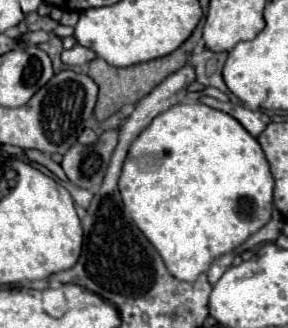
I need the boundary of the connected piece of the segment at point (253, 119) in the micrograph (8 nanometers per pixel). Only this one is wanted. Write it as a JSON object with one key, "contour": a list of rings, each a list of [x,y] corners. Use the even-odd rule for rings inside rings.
{"contour":[[[202,97],[200,101],[202,101],[204,105],[208,105],[208,107],[212,107],[212,109],[220,109],[220,111],[232,115],[232,117],[238,119],[238,121],[244,125],[244,129],[246,129],[250,135],[254,135],[254,137],[258,137],[258,135],[266,129],[266,125],[270,123],[270,117],[268,117],[266,113],[262,113],[262,111],[252,111],[252,109],[246,107],[246,105],[220,103],[220,101],[210,99],[210,97]]]}

